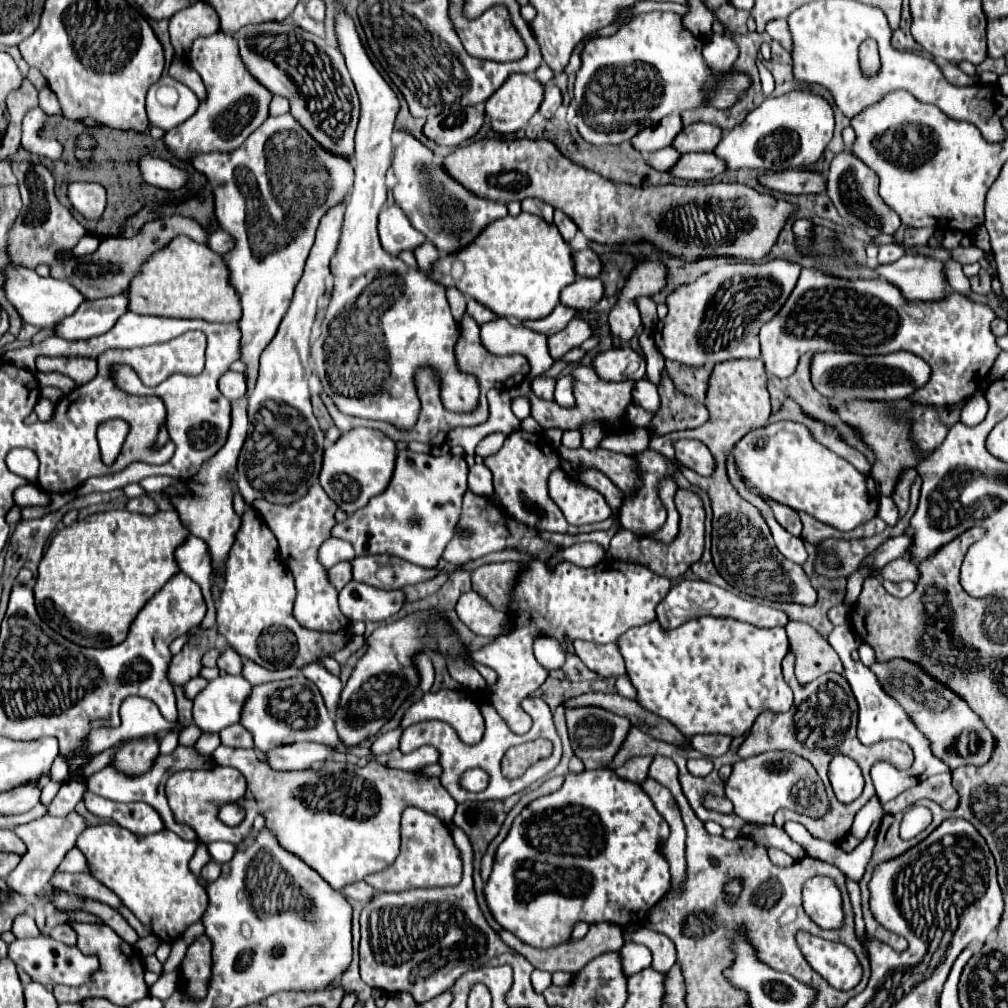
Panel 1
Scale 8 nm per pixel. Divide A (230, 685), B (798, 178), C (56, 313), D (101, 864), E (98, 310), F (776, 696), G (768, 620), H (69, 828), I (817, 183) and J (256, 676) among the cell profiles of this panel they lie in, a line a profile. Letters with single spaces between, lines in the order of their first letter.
A
B I
C
D
E
F
G
H
J

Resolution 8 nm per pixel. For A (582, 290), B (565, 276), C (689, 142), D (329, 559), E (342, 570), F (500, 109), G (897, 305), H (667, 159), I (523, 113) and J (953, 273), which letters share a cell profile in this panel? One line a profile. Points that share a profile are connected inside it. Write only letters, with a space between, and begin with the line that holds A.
A
B
C
D
E
F I
G
H
J

